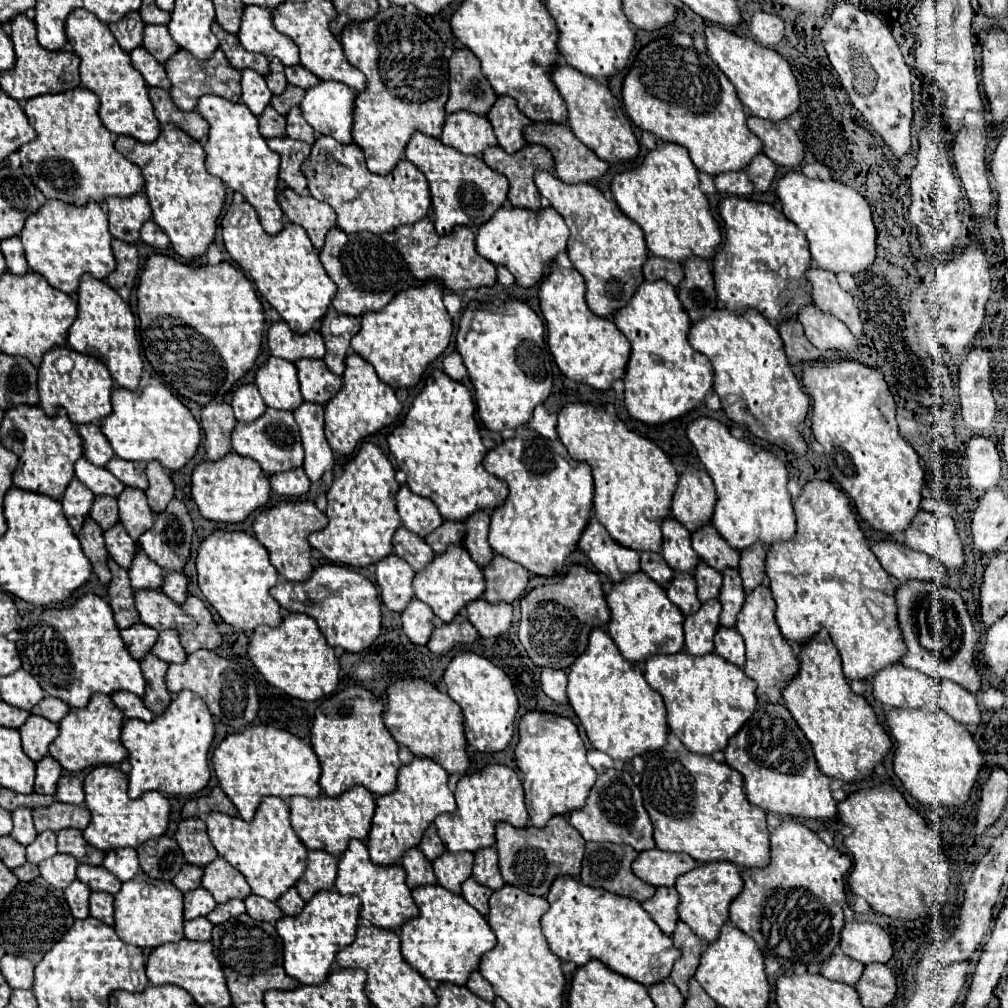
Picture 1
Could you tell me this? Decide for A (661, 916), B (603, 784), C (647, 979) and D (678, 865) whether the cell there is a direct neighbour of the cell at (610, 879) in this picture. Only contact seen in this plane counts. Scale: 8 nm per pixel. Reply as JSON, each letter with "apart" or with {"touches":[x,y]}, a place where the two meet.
{"A":{"touches":[650,897]},"B":{"touches":[615,843]},"C":{"touches":[609,892]},"D":{"touches":[638,876]}}

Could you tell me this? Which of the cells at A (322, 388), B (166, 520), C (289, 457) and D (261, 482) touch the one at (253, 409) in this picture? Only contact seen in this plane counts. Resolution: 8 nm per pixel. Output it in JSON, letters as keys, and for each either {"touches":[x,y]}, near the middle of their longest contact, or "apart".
{"A":"apart","B":"apart","C":{"touches":[253,420]},"D":"apart"}

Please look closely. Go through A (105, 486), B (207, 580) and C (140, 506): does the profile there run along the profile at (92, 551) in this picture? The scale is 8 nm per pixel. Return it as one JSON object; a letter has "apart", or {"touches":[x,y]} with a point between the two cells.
{"A":"apart","B":"apart","C":"apart"}

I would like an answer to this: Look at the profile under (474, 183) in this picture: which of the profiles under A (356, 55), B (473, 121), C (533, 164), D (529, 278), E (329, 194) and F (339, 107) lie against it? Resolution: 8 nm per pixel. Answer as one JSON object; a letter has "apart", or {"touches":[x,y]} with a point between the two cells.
{"A":{"touches":[413,135]},"B":{"touches":[457,150]},"C":{"touches":[499,173]},"D":{"touches":[489,218]},"E":{"touches":[424,176]},"F":"apart"}

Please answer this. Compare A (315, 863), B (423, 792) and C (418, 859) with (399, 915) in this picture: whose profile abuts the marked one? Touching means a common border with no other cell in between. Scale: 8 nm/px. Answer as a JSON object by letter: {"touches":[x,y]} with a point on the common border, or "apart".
{"A":{"touches":[336,873]},"B":{"touches":[373,862]},"C":{"touches":[405,876]}}

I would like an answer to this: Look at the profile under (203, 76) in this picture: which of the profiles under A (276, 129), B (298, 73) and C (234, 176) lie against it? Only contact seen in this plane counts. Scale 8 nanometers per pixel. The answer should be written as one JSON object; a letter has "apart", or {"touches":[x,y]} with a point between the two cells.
{"A":"apart","B":"apart","C":{"touches":[216,96]}}

